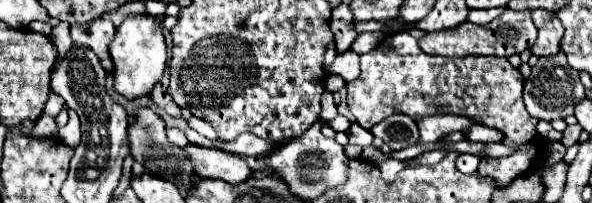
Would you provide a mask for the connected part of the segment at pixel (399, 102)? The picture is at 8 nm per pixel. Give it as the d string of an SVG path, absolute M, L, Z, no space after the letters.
M390 33L380 41L376 49L372 49L366 55L360 55L360 65L360 77L356 81L350 81L346 89L348 107L364 129L372 129L376 123L380 123L396 111L402 111L412 119L436 113L454 113L472 117L476 123L496 127L504 131L504 143L520 147L520 151L510 157L482 159L478 173L492 177L496 185L508 185L514 177L530 169L532 161L542 153L542 145L532 145L532 141L540 143L534 131L538 121L528 115L522 103L524 79L520 71L514 69L504 57L424 55L424 51L420 51L418 47L418 41L408 33Z

